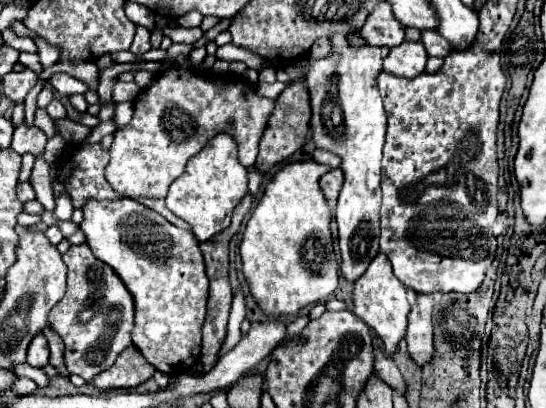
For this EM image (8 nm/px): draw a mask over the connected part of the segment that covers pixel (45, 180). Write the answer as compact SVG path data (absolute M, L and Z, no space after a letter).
M41 155L37 157L35 167L33 167L33 189L35 189L37 201L45 209L53 211L55 201L53 201L53 191L51 191L51 185L49 185L49 165L43 161Z

